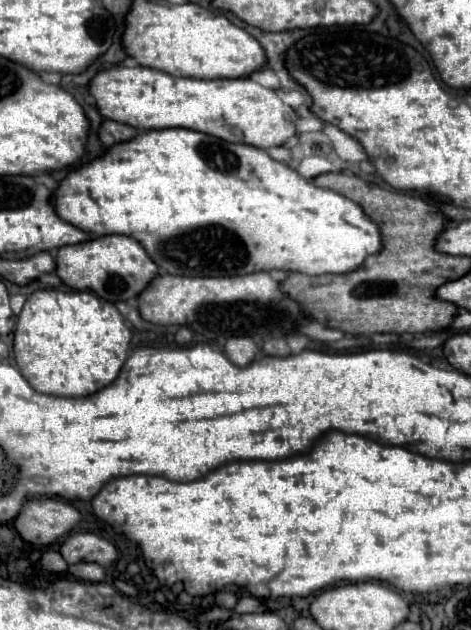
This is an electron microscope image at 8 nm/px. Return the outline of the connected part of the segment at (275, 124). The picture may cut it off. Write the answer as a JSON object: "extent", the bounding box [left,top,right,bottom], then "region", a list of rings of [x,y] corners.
{"extent":[89,67,295,149],"region":[[[109,67],[91,79],[89,93],[95,97],[95,105],[105,119],[131,125],[139,131],[185,127],[259,149],[283,145],[295,135],[295,111],[279,99],[277,91],[249,77],[191,79],[147,67]]]}

